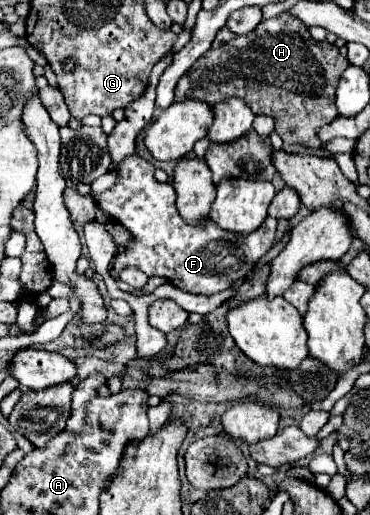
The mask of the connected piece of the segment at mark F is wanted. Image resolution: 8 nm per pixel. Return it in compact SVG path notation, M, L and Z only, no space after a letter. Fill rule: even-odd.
M130 155L118 165L116 183L100 195L92 193L96 205L132 235L132 241L124 245L124 251L114 259L114 271L138 267L148 277L166 277L186 293L214 295L232 287L236 281L242 281L256 261L276 245L274 217L266 217L266 221L248 235L224 231L212 219L206 219L200 225L186 223L176 211L174 187L158 183L152 177L154 171L156 169L146 159Z

